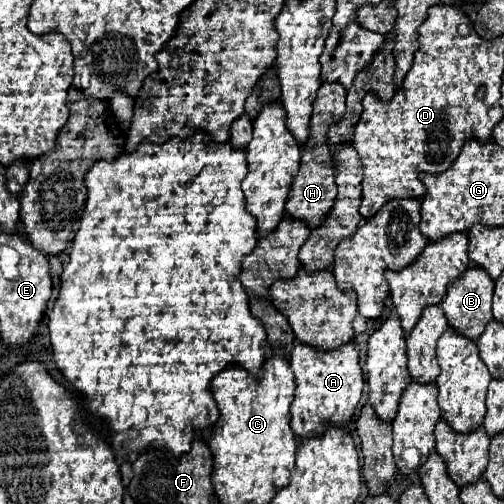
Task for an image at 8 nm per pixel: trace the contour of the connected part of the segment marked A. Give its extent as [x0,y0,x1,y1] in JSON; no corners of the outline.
[290,342,364,440]

